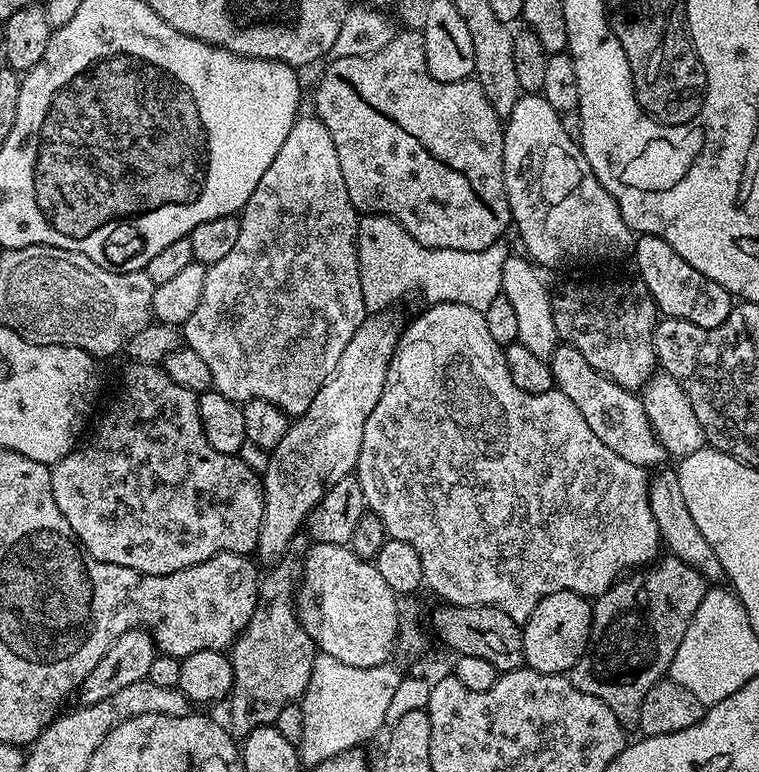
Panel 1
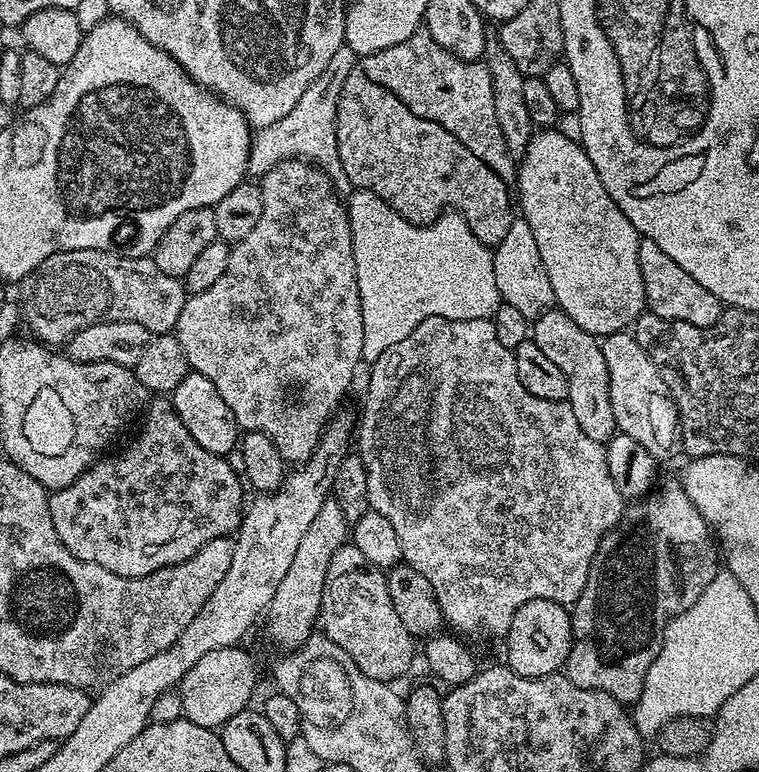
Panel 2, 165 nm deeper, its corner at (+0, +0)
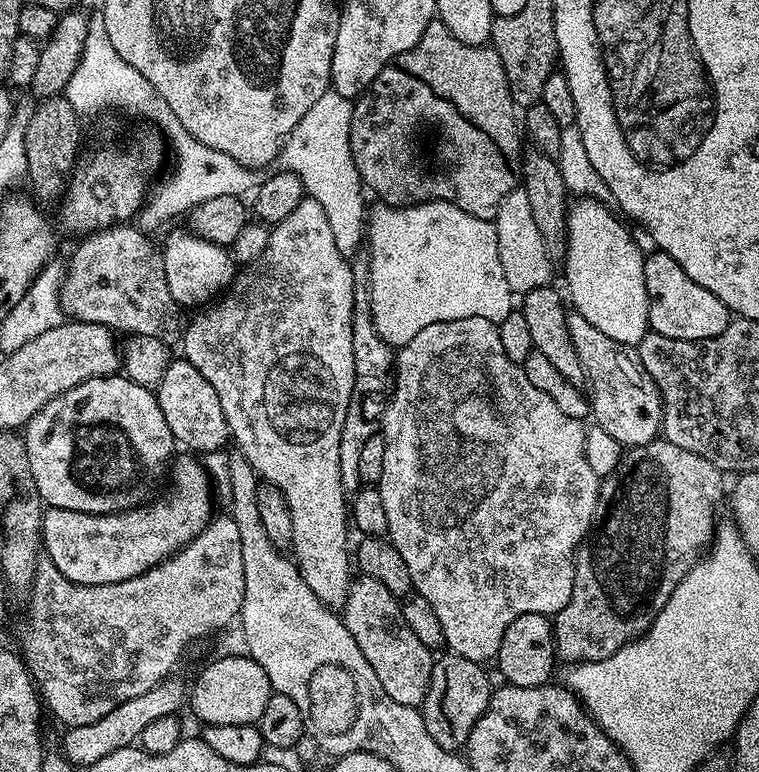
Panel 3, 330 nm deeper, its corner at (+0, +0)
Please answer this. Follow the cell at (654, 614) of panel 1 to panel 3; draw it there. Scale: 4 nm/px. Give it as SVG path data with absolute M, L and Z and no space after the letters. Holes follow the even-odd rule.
M657 438L648 444L625 451L624 457L618 462L616 469L601 479L592 527L576 552L576 569L572 579L570 602L566 602L566 606L562 606L562 610L557 612L552 620L552 629L556 639L556 654L561 661L568 660L569 665L574 665L585 660L610 658L615 652L622 650L622 646L626 646L631 640L637 640L639 636L644 634L662 610L662 606L666 606L670 594L674 594L678 582L682 582L682 578L686 578L688 571L701 560L706 549L711 545L714 529L718 524L718 519L716 520L716 503L719 502L720 495L723 492L725 495L726 492L724 480L726 480L725 473L721 472L718 466L714 466L714 462L706 462L706 458L702 458L702 454L682 450L682 446L674 446L674 442L663 438Z

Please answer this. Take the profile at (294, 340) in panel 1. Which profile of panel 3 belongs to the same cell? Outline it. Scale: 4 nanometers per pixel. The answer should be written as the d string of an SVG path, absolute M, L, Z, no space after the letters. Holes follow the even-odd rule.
M310 198L298 202L282 222L271 225L266 248L254 263L241 267L232 277L231 284L215 302L209 303L203 310L197 311L192 321L187 321L182 332L184 344L183 359L188 360L214 386L218 394L218 402L222 402L222 414L226 414L228 435L231 443L254 466L261 481L278 486L282 494L286 494L286 506L290 506L290 518L294 518L294 534L292 535L291 555L300 569L302 578L310 590L333 610L343 609L348 597L348 587L354 579L354 568L350 563L348 548L348 528L350 532L350 506L346 494L342 490L342 470L338 470L338 438L342 438L342 422L346 419L346 406L350 402L350 394L354 390L354 334L352 333L352 311L354 310L354 278L352 265L338 250L334 243L334 230L330 230L330 222L326 219L326 210L318 206Z

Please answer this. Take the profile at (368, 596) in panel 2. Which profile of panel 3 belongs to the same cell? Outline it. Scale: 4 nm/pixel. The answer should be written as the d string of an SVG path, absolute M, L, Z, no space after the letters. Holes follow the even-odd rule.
M360 574L348 587L348 597L342 609L342 619L346 630L354 634L354 642L358 642L358 650L370 662L374 674L378 674L378 682L382 682L382 690L394 698L394 702L402 702L402 706L420 708L426 698L426 690L430 686L430 674L434 663L433 649L422 646L414 630L406 626L404 609L401 601L382 582L373 576Z

